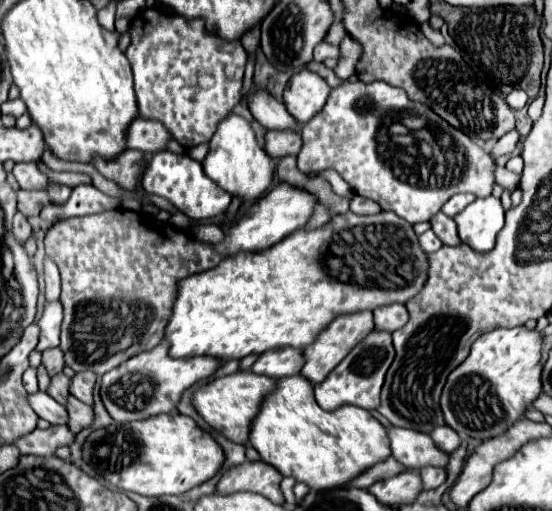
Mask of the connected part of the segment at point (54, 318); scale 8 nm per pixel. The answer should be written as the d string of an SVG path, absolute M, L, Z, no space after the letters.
M46 302L44 314L38 322L38 326L40 326L40 342L36 346L38 352L56 348L60 344L60 322L62 322L62 304Z

